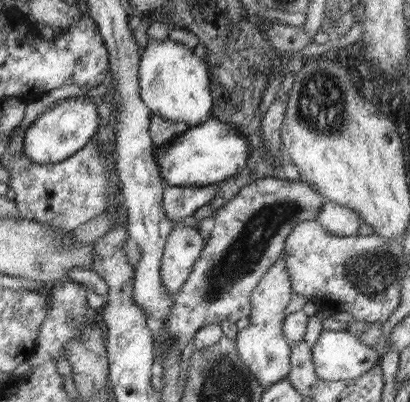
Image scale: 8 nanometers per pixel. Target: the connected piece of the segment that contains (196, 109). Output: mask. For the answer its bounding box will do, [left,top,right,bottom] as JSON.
[138,38,212,128]

